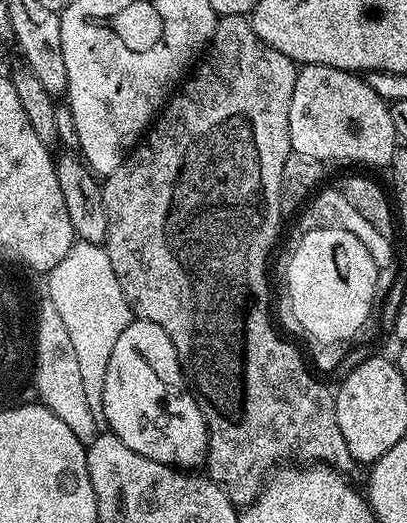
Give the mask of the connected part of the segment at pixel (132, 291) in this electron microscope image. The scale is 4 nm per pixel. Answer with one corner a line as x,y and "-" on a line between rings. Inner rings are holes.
245,16
219,17
208,52
193,66
192,72
181,82
177,92
157,114
156,120
145,134
144,143
135,145
122,160
120,167
105,174
102,181
104,211
108,211
104,248
108,259
112,259
112,271
116,271
120,291
124,291
124,299
137,320
156,323
156,327
164,327
164,331
168,331
168,339
172,339
172,347
176,347
178,362
182,365
182,372
186,374
194,396
198,398
198,406
204,415
204,423
210,436
204,462
205,472
210,480
225,491
235,507
252,504
262,490
268,474
279,463
321,463
333,465
339,471
346,471
352,465
348,443
344,443
344,435
340,435
340,423
336,423
332,389
324,382
317,381
306,370
306,361
298,354
297,347
289,345
274,330
274,321
270,318
270,277
266,274
266,264
278,241
278,228
284,221
284,214
280,211
280,179
284,163
292,155
288,135
288,107
292,107
292,91
296,91
298,71
299,66
288,59
288,55
276,51
276,47
268,47
268,43
264,43
260,35
256,35

